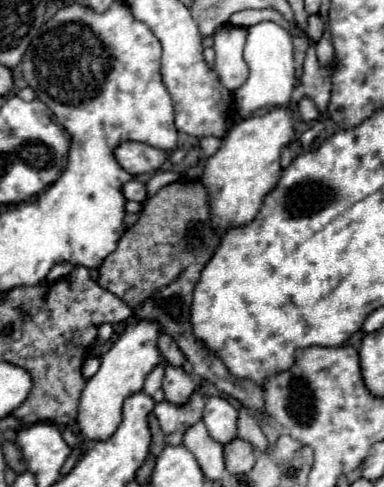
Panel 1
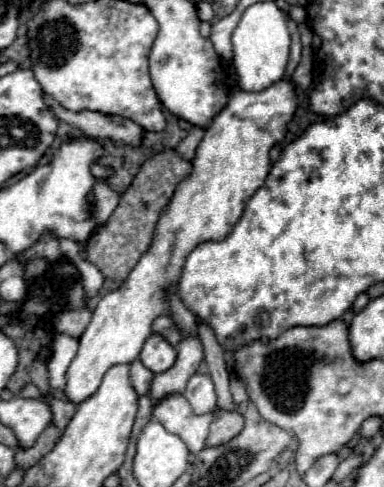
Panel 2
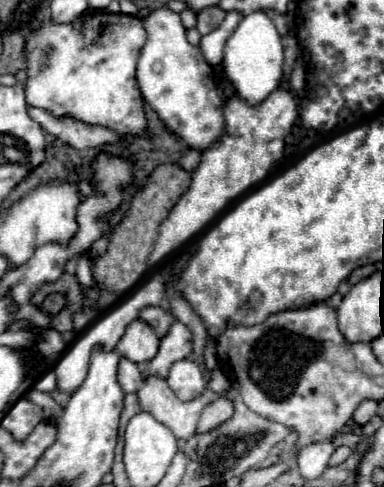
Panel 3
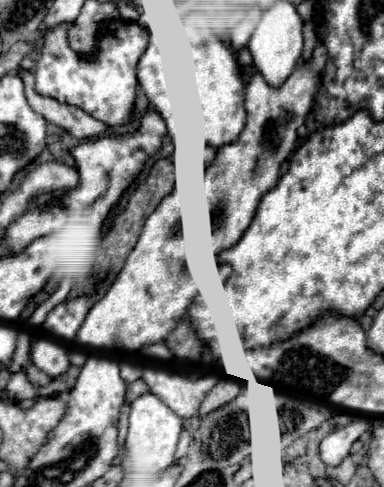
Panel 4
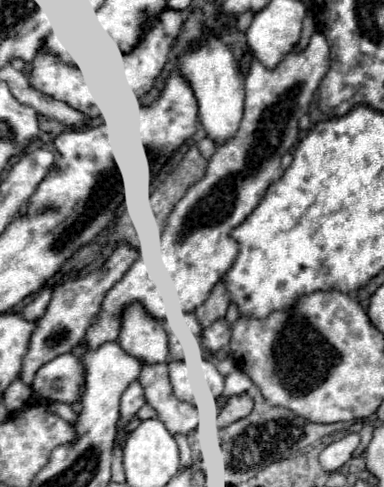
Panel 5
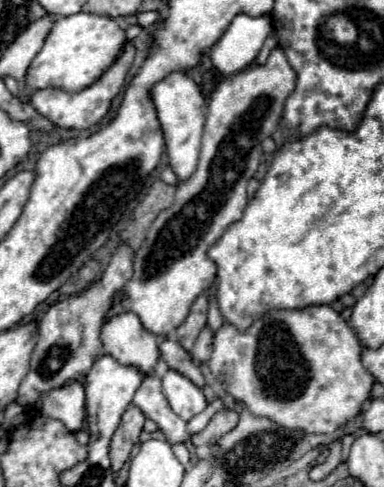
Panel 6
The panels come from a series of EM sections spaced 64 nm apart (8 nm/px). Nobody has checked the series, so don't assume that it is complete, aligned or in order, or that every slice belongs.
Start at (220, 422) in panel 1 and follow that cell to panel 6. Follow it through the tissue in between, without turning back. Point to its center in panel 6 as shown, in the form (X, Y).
(186, 400)

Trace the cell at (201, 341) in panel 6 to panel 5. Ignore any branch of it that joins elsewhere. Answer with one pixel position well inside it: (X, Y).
(217, 338)

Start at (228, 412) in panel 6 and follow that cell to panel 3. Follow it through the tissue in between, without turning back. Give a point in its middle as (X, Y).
(222, 409)

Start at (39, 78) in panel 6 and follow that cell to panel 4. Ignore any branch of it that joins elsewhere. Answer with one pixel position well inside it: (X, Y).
(82, 35)

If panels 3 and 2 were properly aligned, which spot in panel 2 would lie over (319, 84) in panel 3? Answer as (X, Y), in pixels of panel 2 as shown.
(324, 71)

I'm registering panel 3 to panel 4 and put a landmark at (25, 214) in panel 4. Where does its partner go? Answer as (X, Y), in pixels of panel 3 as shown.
(28, 215)

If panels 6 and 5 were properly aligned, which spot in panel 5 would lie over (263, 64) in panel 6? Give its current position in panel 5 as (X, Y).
(302, 44)

